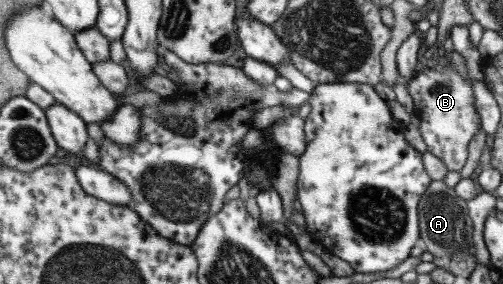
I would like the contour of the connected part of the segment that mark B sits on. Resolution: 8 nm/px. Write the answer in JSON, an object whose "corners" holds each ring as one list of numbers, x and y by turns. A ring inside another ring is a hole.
{"corners":[[442,63,434,69,417,72,406,84,417,112,417,126,426,151,438,158,449,170,460,171,467,158,467,144,480,128,479,117,473,107,471,81,455,71,451,63]]}

